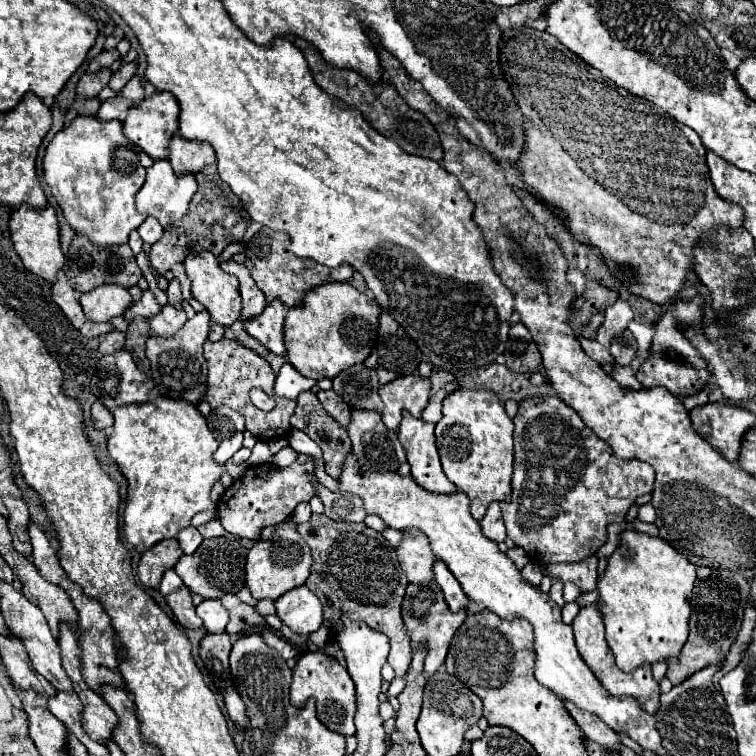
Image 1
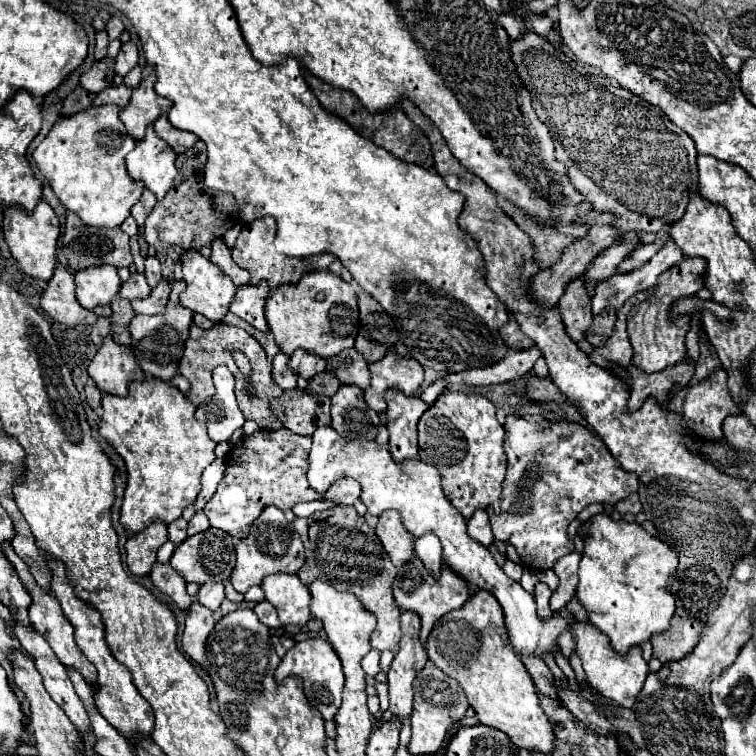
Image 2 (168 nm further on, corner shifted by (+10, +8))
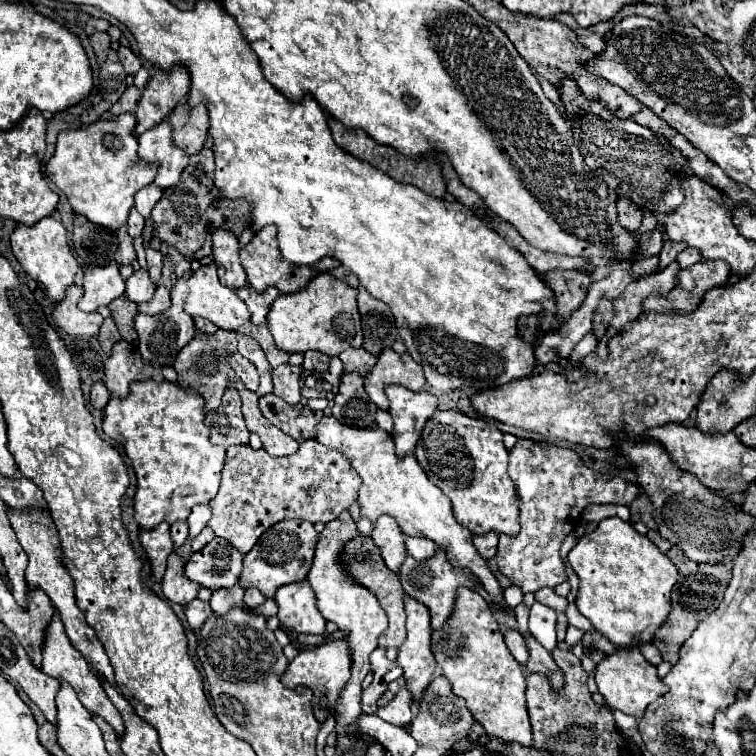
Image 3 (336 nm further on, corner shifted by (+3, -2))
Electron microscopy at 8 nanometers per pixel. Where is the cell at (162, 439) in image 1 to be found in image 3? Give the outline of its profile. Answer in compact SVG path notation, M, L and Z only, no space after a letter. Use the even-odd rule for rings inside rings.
M167 380L155 382L133 382L131 392L127 398L111 398L105 406L103 418L103 432L117 442L123 442L123 448L133 464L137 474L137 492L135 492L135 520L137 524L147 530L157 526L159 522L167 520L169 524L177 520L187 520L191 508L197 504L207 504L219 492L221 470L225 464L225 448L213 446L209 440L209 428L203 422L205 408L203 396L181 388L179 384L171 384Z

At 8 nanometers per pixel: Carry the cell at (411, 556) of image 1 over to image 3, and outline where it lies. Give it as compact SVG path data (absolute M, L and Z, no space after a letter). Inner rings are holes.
M381 516L373 522L373 542L381 550L381 558L385 566L393 572L399 570L401 560L405 560L405 534L401 534L395 518Z

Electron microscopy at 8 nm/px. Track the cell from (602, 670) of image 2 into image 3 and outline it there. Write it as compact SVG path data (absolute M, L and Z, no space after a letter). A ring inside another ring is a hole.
M637 646L629 650L619 650L607 656L605 660L601 660L601 664L597 664L597 670L595 670L595 684L599 694L605 698L605 702L609 702L611 708L621 710L623 714L629 714L635 718L641 718L645 714L645 708L655 698L669 692L669 688L657 676L657 668L645 660L645 656L639 652Z

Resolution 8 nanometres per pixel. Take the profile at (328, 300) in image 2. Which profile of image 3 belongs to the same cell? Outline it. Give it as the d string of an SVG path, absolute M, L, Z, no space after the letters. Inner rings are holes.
M323 272L317 274L303 290L293 294L281 294L269 308L267 328L273 334L273 340L279 350L285 352L307 352L319 350L327 356L339 356L341 350L361 348L363 332L357 310L357 292L337 280L335 276Z

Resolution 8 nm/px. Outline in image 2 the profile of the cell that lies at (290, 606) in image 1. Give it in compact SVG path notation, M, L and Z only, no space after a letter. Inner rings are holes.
M274 574L262 580L262 590L266 600L276 608L282 624L306 626L310 620L310 592L298 580L298 576L290 574Z

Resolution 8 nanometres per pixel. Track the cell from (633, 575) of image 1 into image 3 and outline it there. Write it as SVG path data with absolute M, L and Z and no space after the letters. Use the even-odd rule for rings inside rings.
M607 518L591 534L579 538L567 562L579 576L577 610L591 620L597 632L615 646L653 640L653 630L665 622L671 610L671 588L677 582L677 568L647 536L621 518Z

